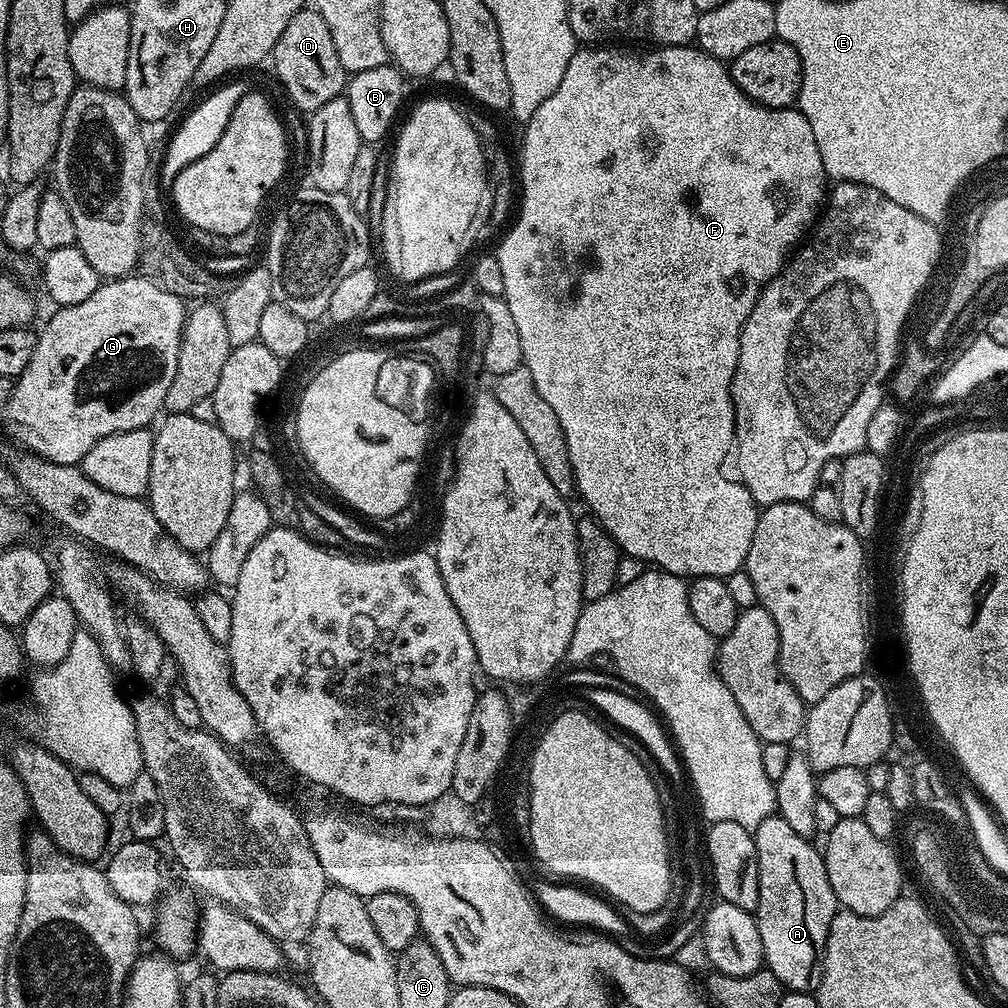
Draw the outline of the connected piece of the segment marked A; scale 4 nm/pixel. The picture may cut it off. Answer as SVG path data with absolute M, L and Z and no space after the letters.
M773 814L770 818L766 818L766 822L762 822L754 829L756 838L756 853L758 854L758 906L754 913L756 925L758 926L758 934L762 938L762 950L764 951L764 964L772 971L774 978L778 978L778 982L783 984L789 992L811 992L815 993L820 987L820 979L824 973L824 947L826 946L826 938L830 930L830 922L836 917L838 905L836 895L830 886L830 878L826 874L826 866L824 865L824 857L821 849L812 845L813 841L807 836L800 836L790 826L790 822L786 822L779 814Z

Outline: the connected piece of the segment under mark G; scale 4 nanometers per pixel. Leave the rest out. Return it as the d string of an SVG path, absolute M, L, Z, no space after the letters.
M129 274L101 283L100 288L94 290L94 294L90 294L90 298L86 298L86 302L78 302L78 306L70 306L69 308L57 307L55 311L56 313L49 318L44 333L42 331L39 333L34 358L30 358L26 370L21 374L24 377L24 384L15 385L20 388L88 388L88 392L80 392L80 396L76 396L76 420L92 420L92 441L95 444L115 432L129 432L139 428L148 428L151 425L151 420L154 419L153 421L155 421L161 415L166 390L170 390L170 382L174 382L174 374L178 370L180 339L184 333L186 319L185 301L179 296L167 293L166 290L159 288L154 282L141 274Z

